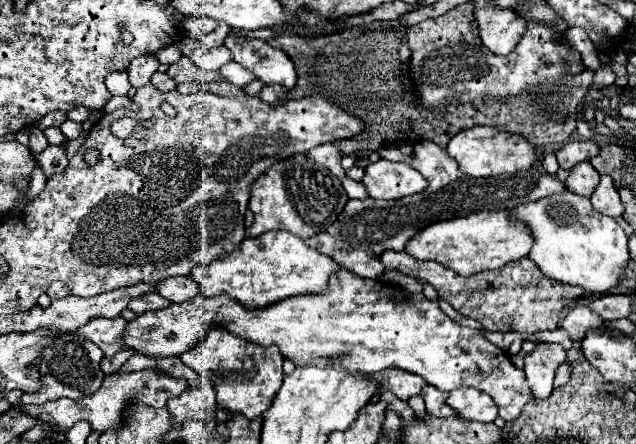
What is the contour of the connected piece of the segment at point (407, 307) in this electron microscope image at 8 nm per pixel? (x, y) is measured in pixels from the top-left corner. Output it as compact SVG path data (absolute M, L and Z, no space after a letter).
M336 271L328 279L328 287L322 293L304 293L304 295L292 295L292 299L282 299L280 303L274 303L272 307L262 309L244 309L240 303L230 299L228 295L218 297L204 297L196 295L184 303L170 303L164 309L148 311L138 315L134 321L130 321L124 329L122 343L142 355L148 357L180 357L182 353L196 347L212 327L224 327L226 331L234 333L240 339L246 339L258 347L272 347L276 345L282 353L282 357L290 359L296 367L302 365L316 365L326 367L332 365L346 373L376 373L382 369L404 369L410 373L420 375L428 385L438 387L440 391L452 391L458 387L474 387L484 393L488 393L498 413L504 421L514 421L524 405L534 399L524 371L520 371L504 353L500 347L492 345L488 339L484 339L482 331L462 327L454 323L438 303L424 297L424 293L408 293L402 287L396 287L392 283L364 279L352 271Z

